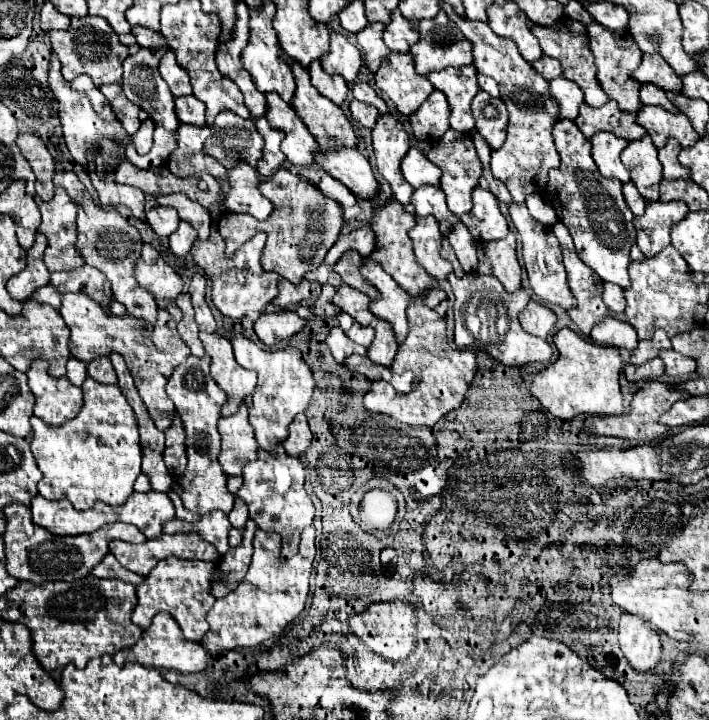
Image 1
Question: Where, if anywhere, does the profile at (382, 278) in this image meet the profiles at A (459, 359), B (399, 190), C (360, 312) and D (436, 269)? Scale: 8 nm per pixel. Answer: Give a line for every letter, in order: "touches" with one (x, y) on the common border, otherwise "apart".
A: touches (407, 324)
B: apart
C: touches (370, 310)
D: apart

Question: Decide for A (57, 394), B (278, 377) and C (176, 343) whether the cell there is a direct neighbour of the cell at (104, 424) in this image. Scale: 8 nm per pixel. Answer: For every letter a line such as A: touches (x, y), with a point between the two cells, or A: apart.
A: touches (66, 420)
B: apart
C: apart

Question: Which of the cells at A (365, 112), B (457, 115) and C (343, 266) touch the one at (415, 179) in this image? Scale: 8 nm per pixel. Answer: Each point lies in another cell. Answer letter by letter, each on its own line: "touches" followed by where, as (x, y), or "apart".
A: apart
B: apart
C: apart

